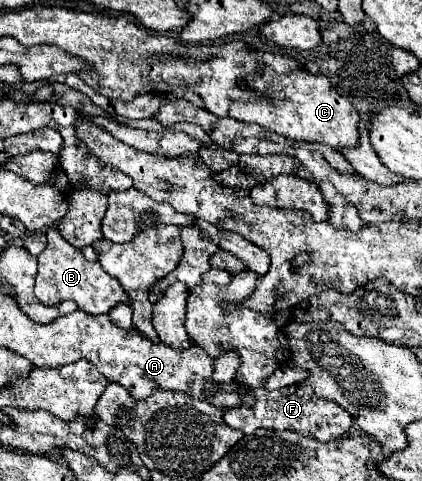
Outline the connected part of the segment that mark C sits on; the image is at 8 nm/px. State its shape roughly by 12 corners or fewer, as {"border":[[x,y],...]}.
{"border":[[271,70],[243,86],[269,102],[229,114],[337,152],[359,146],[359,114],[327,76]]}

